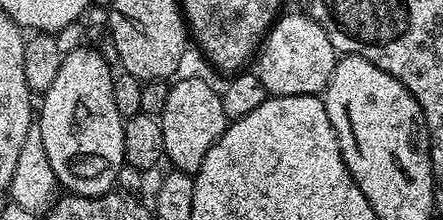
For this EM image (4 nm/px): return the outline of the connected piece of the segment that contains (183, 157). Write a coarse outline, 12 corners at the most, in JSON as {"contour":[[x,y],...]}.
{"contour":[[188,76],[158,117],[167,163],[195,174],[228,127],[220,96]]}

